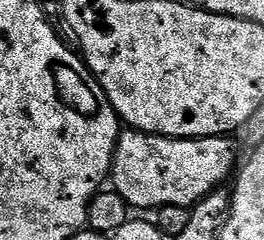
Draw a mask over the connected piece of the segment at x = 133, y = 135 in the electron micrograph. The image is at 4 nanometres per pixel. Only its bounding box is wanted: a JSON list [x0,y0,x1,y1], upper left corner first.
[109,128,235,211]

